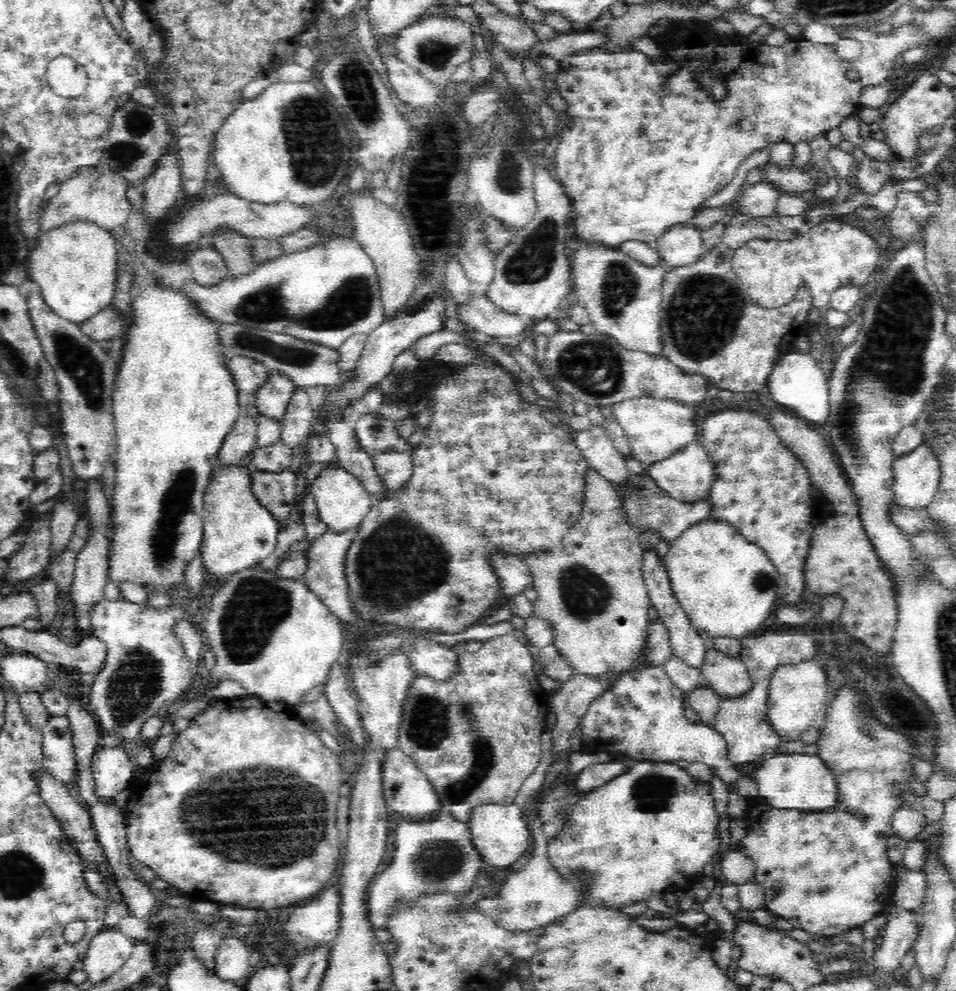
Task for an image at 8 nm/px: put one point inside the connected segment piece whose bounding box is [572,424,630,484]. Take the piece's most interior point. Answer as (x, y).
(594, 444)

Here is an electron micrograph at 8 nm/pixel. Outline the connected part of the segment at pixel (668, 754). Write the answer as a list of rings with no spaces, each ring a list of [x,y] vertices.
[[[655,666],[650,668],[650,670],[640,670],[624,674],[607,691],[598,696],[590,704],[588,712],[582,716],[580,727],[582,727],[582,735],[584,735],[585,752],[599,752],[601,750],[604,752],[610,750],[610,752],[621,752],[635,760],[650,762],[672,762],[673,760],[680,759],[686,760],[689,763],[702,761],[710,765],[712,774],[716,772],[727,782],[730,792],[731,788],[734,788],[734,783],[732,782],[735,782],[738,785],[740,795],[754,800],[755,797],[759,796],[758,787],[753,779],[748,782],[748,780],[744,779],[746,776],[741,777],[738,771],[735,770],[735,764],[728,758],[728,746],[724,735],[714,727],[706,726],[699,722],[693,723],[688,720],[684,715],[684,701],[685,693],[674,684],[674,681],[668,676],[663,666]]]

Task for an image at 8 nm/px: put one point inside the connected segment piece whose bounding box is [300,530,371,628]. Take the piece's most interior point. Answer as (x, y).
(324, 576)

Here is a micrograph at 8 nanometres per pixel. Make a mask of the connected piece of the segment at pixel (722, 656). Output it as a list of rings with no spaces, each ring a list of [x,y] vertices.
[[[708,647],[706,662],[704,662],[704,668],[700,672],[703,676],[704,683],[716,689],[722,698],[743,695],[752,687],[750,673],[741,656],[727,655],[716,648]]]

